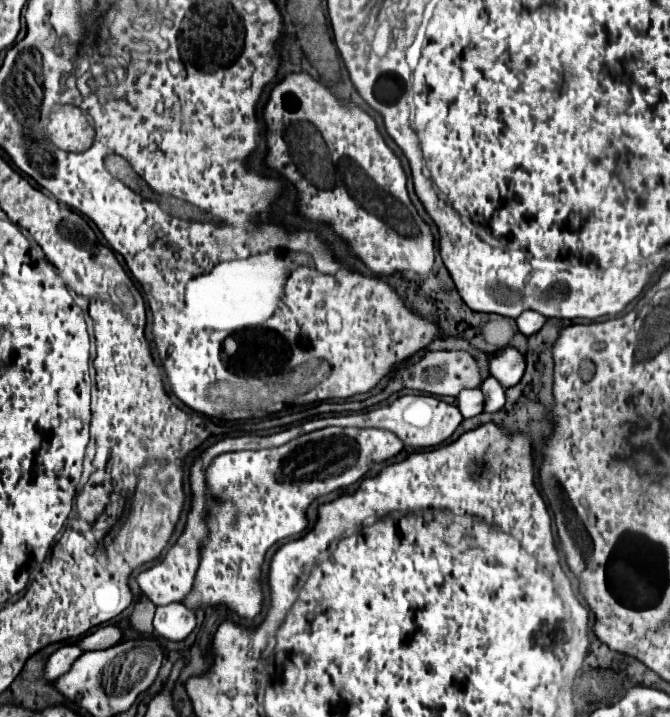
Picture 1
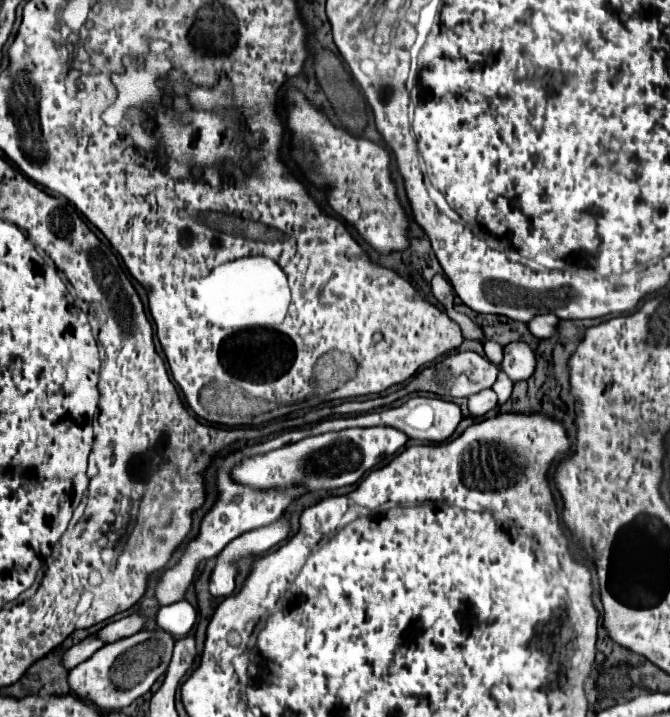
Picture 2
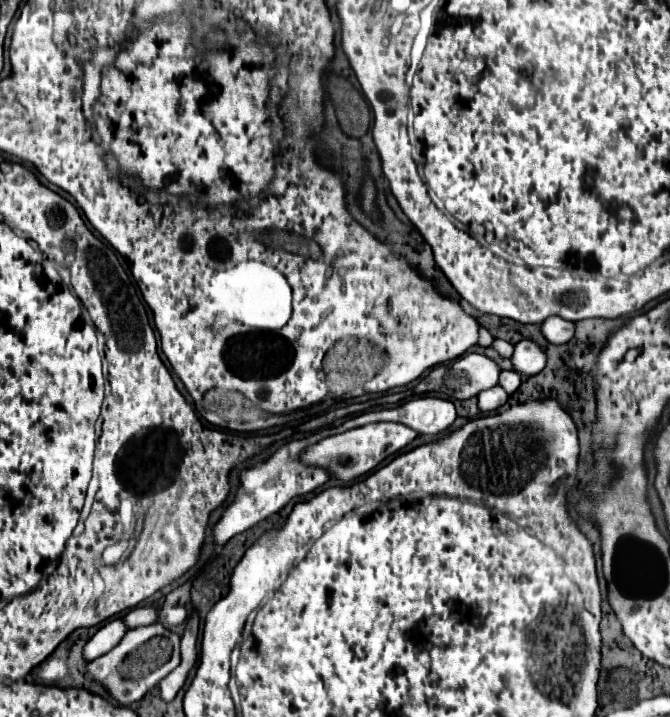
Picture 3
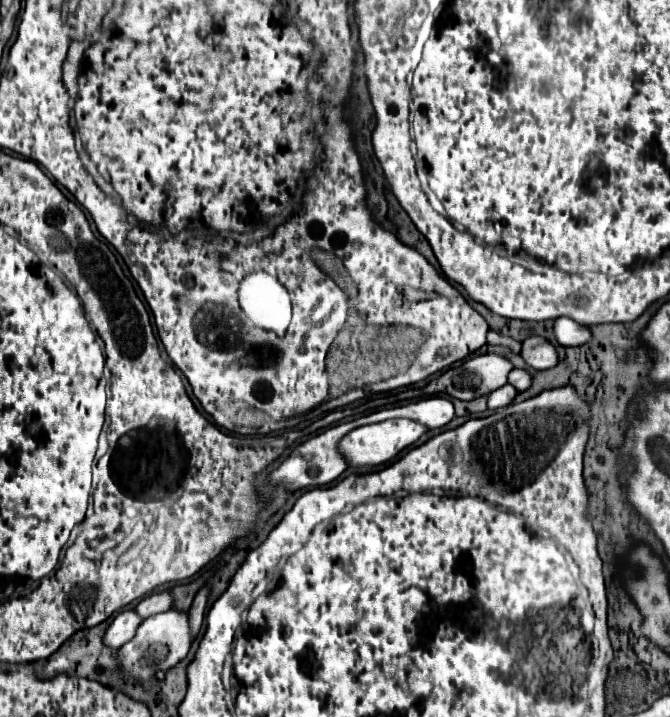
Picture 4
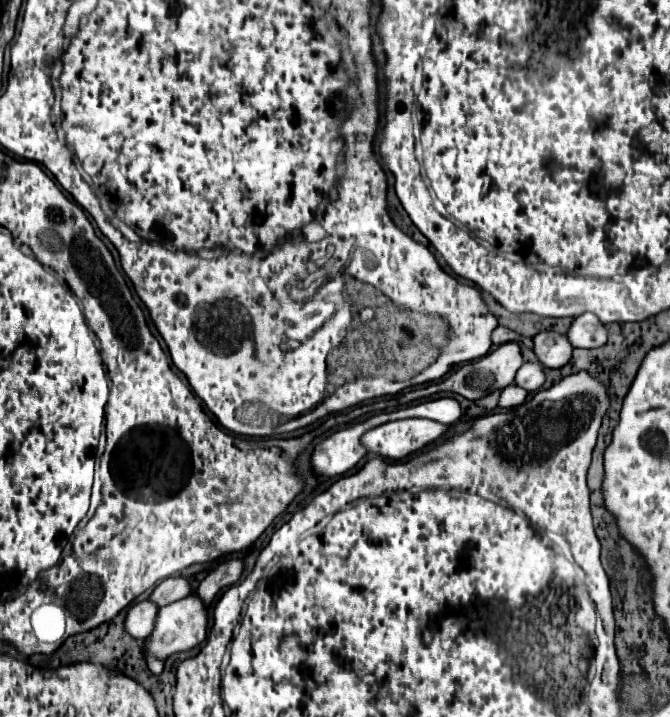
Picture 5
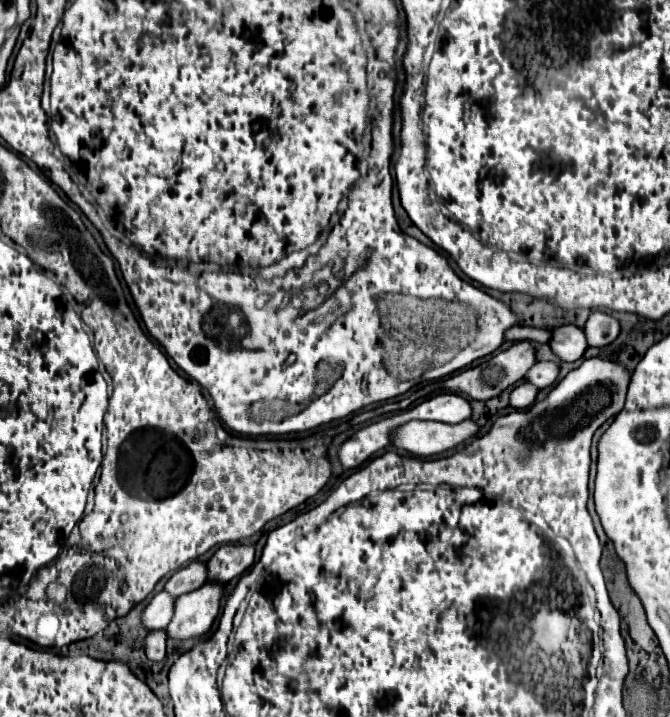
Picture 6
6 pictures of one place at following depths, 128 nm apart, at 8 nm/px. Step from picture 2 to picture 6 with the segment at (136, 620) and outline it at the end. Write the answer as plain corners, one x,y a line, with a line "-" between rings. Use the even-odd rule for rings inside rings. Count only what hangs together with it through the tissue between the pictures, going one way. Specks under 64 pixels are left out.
192,562
190,566
178,570
168,582
166,582
166,592
172,596
182,596
186,592
192,592
200,588
208,580
206,564
204,562

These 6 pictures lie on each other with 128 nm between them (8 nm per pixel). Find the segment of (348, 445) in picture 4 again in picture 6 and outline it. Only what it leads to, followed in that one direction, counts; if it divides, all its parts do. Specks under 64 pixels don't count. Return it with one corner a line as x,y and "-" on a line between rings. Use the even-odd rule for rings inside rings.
464,420
460,424
442,424
442,422
408,422
404,426
400,426
394,434
394,448
404,450
408,454
414,456
434,456
434,454
442,454
446,450
452,450
456,446
462,446
464,442
468,442
470,438
474,438
480,432
480,426
474,420

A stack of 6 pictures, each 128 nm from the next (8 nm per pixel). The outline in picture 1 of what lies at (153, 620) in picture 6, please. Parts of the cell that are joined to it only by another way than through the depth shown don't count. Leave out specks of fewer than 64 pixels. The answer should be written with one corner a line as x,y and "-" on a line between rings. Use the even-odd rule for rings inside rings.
70,644
70,646
62,646
58,648
46,662
46,668
44,668
44,678
48,682
54,682
58,680
62,674
66,674
70,670
70,666
84,654
82,648
78,648
76,644

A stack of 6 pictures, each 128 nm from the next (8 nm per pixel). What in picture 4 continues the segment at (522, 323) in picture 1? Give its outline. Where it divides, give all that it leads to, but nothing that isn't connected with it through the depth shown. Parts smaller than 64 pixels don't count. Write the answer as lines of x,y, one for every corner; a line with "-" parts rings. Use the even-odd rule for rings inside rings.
558,318
554,322
554,334
560,346
582,346
592,340
590,328
578,324
572,318

